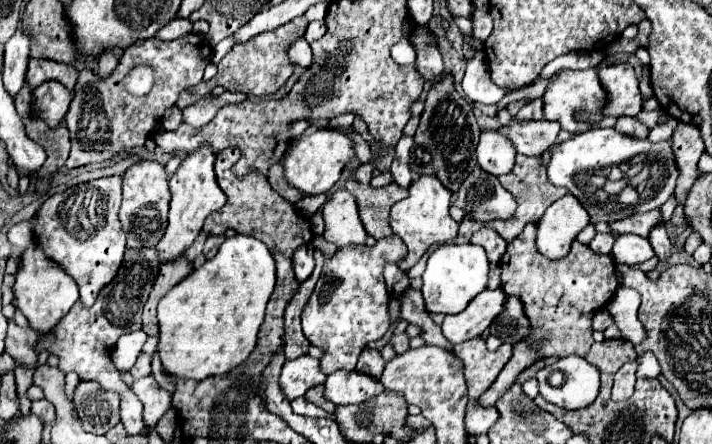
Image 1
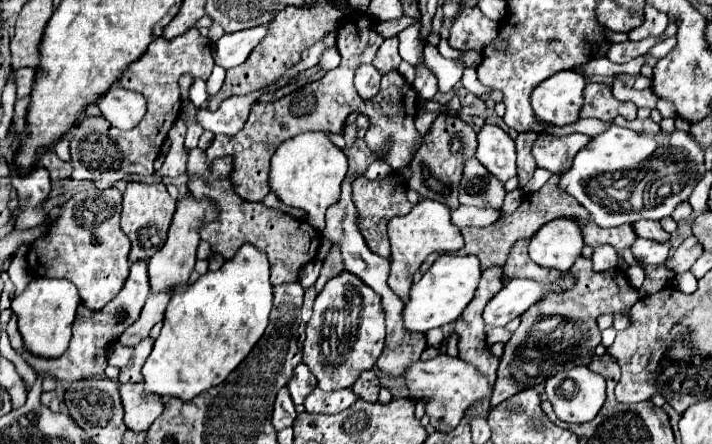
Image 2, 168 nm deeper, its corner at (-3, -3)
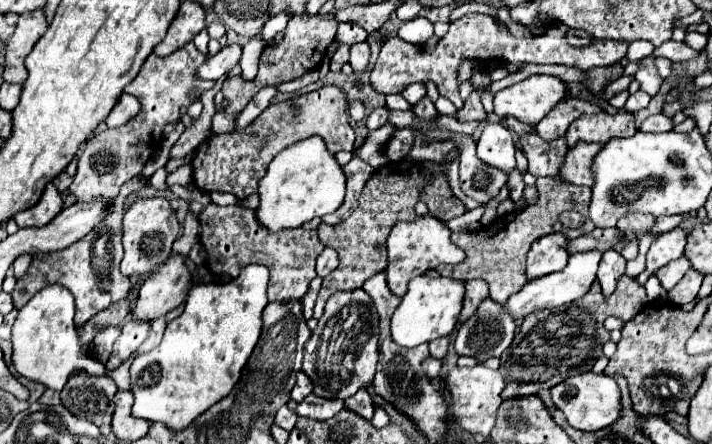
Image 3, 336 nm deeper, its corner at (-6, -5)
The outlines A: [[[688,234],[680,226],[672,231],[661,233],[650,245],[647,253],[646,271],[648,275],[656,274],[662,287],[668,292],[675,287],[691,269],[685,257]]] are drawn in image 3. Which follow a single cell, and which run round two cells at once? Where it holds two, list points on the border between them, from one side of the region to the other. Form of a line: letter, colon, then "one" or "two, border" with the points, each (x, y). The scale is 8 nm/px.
A: two, border (684, 256), (661, 266), (655, 273)

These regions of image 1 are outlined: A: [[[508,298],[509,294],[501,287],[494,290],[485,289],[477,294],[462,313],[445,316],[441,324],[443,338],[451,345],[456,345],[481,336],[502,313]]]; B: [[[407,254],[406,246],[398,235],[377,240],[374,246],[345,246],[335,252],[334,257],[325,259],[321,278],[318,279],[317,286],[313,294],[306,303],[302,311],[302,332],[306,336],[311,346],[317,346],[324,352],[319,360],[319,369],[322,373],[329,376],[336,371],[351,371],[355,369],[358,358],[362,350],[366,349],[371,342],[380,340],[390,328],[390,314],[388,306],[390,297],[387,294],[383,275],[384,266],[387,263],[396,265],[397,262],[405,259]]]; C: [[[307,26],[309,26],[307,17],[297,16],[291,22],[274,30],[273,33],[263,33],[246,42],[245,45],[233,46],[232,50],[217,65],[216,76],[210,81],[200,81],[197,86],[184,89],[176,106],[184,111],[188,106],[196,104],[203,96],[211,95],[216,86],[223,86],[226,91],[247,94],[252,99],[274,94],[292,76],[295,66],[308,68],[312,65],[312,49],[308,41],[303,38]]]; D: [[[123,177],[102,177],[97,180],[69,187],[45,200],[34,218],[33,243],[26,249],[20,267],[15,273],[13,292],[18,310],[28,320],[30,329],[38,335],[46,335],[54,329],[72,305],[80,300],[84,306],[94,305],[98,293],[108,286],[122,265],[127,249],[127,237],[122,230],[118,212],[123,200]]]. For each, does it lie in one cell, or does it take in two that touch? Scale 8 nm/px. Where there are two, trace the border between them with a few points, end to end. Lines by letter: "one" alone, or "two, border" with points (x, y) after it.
A: one
B: one
C: two, border (302, 37), (297, 39), (288, 49), (288, 57), (295, 65)
D: two, border (34, 242), (47, 257), (60, 266), (73, 279), (78, 288), (79, 299)

